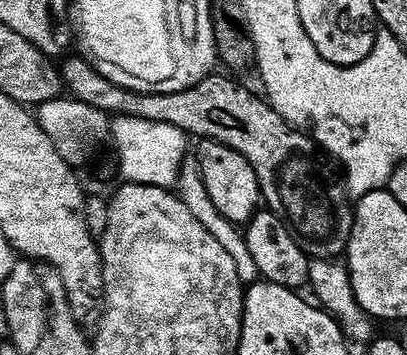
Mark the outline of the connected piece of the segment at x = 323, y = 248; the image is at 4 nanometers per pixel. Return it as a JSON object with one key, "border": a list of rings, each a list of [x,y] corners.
{"border":[[[74,54],[60,67],[64,91],[69,98],[92,105],[92,109],[108,117],[172,125],[188,137],[194,138],[195,135],[195,140],[210,139],[228,145],[228,149],[236,149],[236,153],[252,165],[265,206],[286,222],[296,245],[305,255],[311,260],[337,260],[345,256],[354,224],[352,196],[346,190],[345,182],[334,176],[332,168],[318,164],[320,151],[313,138],[286,123],[265,98],[257,99],[248,88],[219,73],[207,75],[204,81],[180,93],[136,93],[108,81],[108,77],[104,77],[104,73],[97,71],[81,54]]]}

